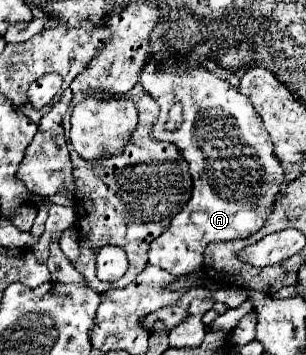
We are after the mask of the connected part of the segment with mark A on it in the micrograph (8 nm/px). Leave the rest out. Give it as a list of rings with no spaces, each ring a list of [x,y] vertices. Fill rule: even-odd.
[[[159,67],[155,71],[143,71],[141,81],[143,85],[147,85],[147,89],[153,89],[153,97],[157,97],[157,103],[161,103],[161,113],[151,127],[151,137],[155,141],[171,141],[173,145],[177,145],[181,157],[189,163],[189,171],[193,177],[193,195],[189,203],[181,209],[181,213],[175,215],[169,229],[163,231],[155,239],[155,243],[151,243],[149,263],[169,271],[175,277],[189,275],[201,269],[203,251],[209,243],[247,239],[249,235],[257,233],[265,225],[271,207],[275,205],[275,199],[281,193],[285,171],[281,167],[279,157],[275,155],[271,137],[267,135],[259,115],[251,107],[251,101],[245,95],[241,95],[231,83],[219,79],[213,71],[207,71],[203,67],[193,67],[193,69],[185,69],[183,73],[171,73]],[[173,101],[183,101],[185,121],[177,131],[165,131],[163,125],[167,121],[167,113]]]

